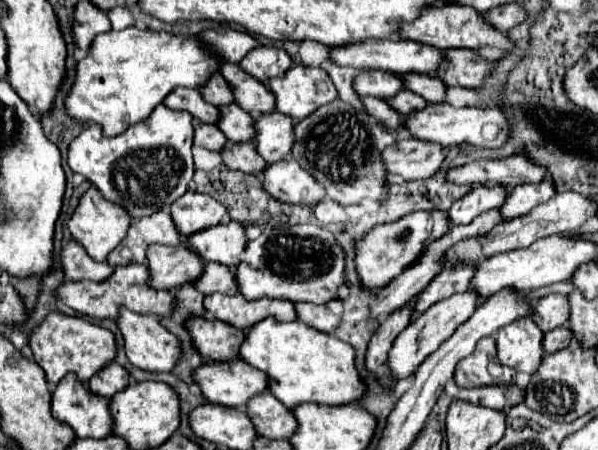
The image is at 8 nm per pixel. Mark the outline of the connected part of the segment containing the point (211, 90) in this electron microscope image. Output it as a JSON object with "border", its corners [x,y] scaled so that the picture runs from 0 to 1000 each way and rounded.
{"border":[[[370,164],[353,169],[353,178],[339,191],[336,209],[349,231],[360,231],[360,236],[383,236],[383,231],[393,227],[390,200]]]}

